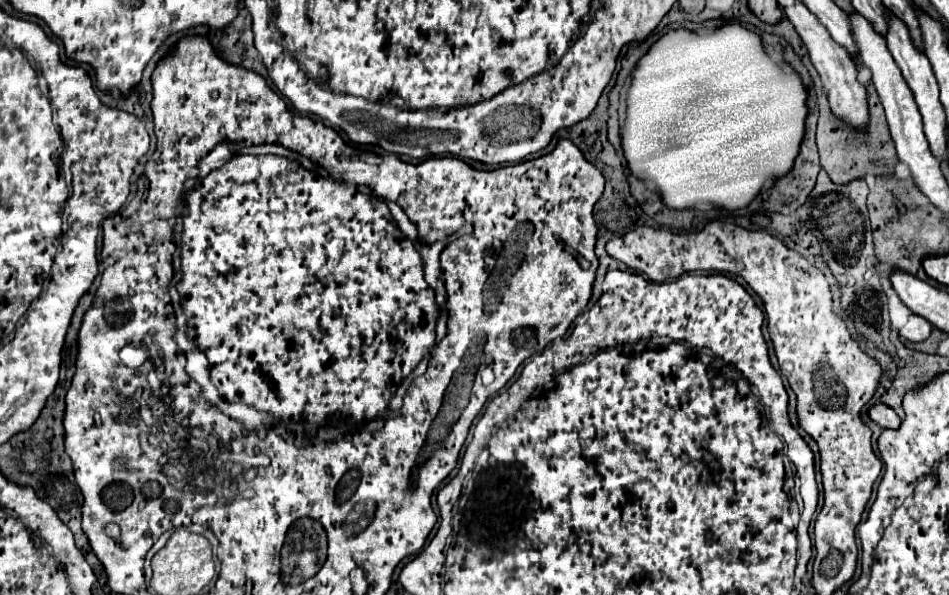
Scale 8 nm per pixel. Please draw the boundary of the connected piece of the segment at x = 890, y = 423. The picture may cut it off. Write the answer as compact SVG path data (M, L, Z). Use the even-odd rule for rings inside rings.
M881 402L869 408L869 418L873 422L877 422L879 426L883 426L883 428L895 428L901 422L899 416L887 404L881 404Z

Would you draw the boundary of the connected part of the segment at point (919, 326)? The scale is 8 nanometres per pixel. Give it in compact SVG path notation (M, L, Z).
M911 314L909 316L909 322L899 330L899 334L909 340L909 342L921 342L925 338L929 338L931 334L931 322L917 316L917 314Z

